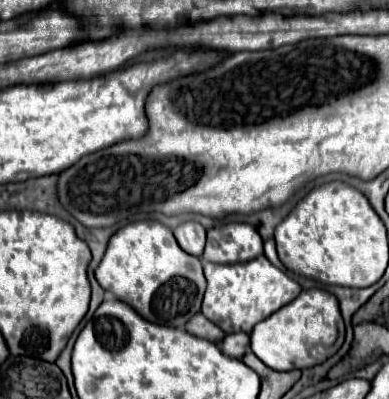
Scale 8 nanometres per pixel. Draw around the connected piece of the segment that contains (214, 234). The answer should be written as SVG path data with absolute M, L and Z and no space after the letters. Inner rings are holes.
M229 223L207 231L207 245L203 253L205 261L239 263L259 257L259 253L263 253L263 239L249 223Z

